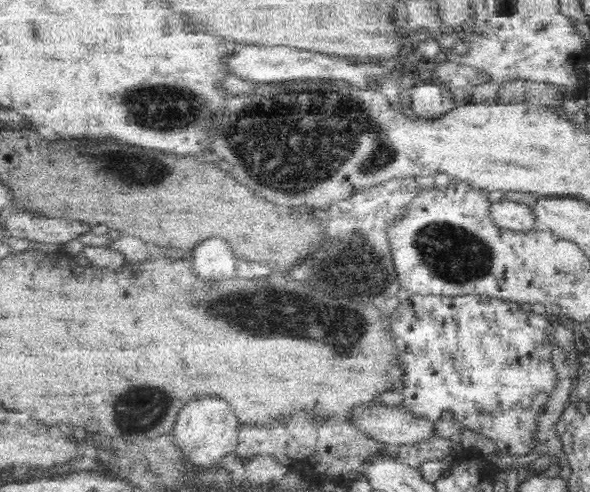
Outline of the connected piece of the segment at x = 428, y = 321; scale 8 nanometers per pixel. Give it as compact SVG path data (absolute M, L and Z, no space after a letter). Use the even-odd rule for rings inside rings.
M412 294L408 299L402 300L399 306L395 308L391 314L390 320L393 321L392 329L394 332L394 340L400 357L406 366L406 377L404 387L399 392L404 396L404 401L400 407L404 407L410 412L414 412L416 416L424 417L430 421L440 420L443 411L452 411L454 419L458 422L461 429L470 429L474 432L483 434L492 442L497 443L497 453L507 455L528 455L534 445L536 445L536 437L534 433L538 433L538 425L540 425L540 417L546 415L544 407L548 407L548 401L552 397L552 393L558 387L558 373L552 365L552 349L554 342L551 332L540 327L534 327L528 320L530 314L520 309L518 302L501 300L494 297L482 296L474 294L473 296L442 296L437 294Z

